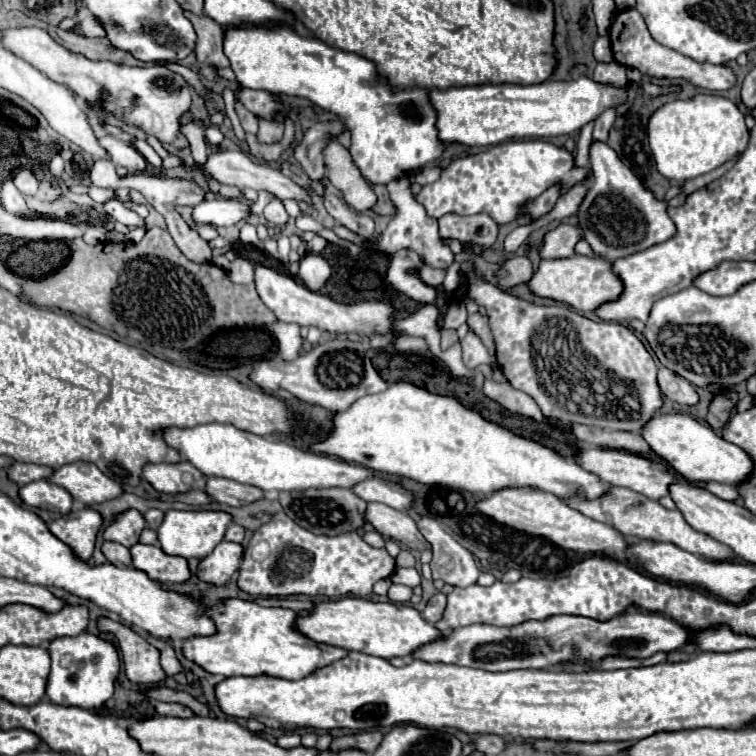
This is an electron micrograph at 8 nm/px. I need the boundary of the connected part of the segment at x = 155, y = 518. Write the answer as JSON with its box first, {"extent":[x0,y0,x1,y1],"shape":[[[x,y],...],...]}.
{"extent":[143,509,163,529],"shape":[[[149,509],[143,517],[145,517],[149,529],[159,529],[159,525],[161,525],[161,521],[163,521],[163,511],[159,511],[159,509]]]}

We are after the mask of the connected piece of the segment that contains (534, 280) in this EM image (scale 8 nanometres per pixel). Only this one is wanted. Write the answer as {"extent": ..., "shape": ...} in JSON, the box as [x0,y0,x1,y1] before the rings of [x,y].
{"extent":[529,255,623,313],"shape":[[[573,255],[567,259],[555,259],[555,261],[543,259],[539,265],[539,271],[535,271],[535,275],[531,277],[529,287],[533,293],[567,303],[579,313],[591,313],[605,303],[617,301],[623,293],[623,281],[613,271],[611,261],[605,261],[599,257],[583,257],[583,255]]]}

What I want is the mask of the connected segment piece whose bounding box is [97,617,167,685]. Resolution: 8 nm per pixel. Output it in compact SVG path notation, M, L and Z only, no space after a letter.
M97 617L99 633L111 633L117 637L117 647L123 659L125 675L135 685L163 685L167 675L159 663L159 649L145 637L135 633L121 621L109 617Z

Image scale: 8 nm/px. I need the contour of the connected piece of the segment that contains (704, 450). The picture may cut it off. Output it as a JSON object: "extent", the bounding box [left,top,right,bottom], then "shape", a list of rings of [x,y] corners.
{"extent":[641,413,753,487],"shape":[[[683,413],[657,415],[653,417],[653,421],[649,421],[649,425],[645,425],[641,435],[645,437],[645,441],[649,441],[649,447],[659,457],[663,457],[683,479],[691,483],[717,481],[727,483],[731,487],[739,487],[753,473],[753,461],[741,447],[715,435],[715,431],[709,425],[689,415]]]}

